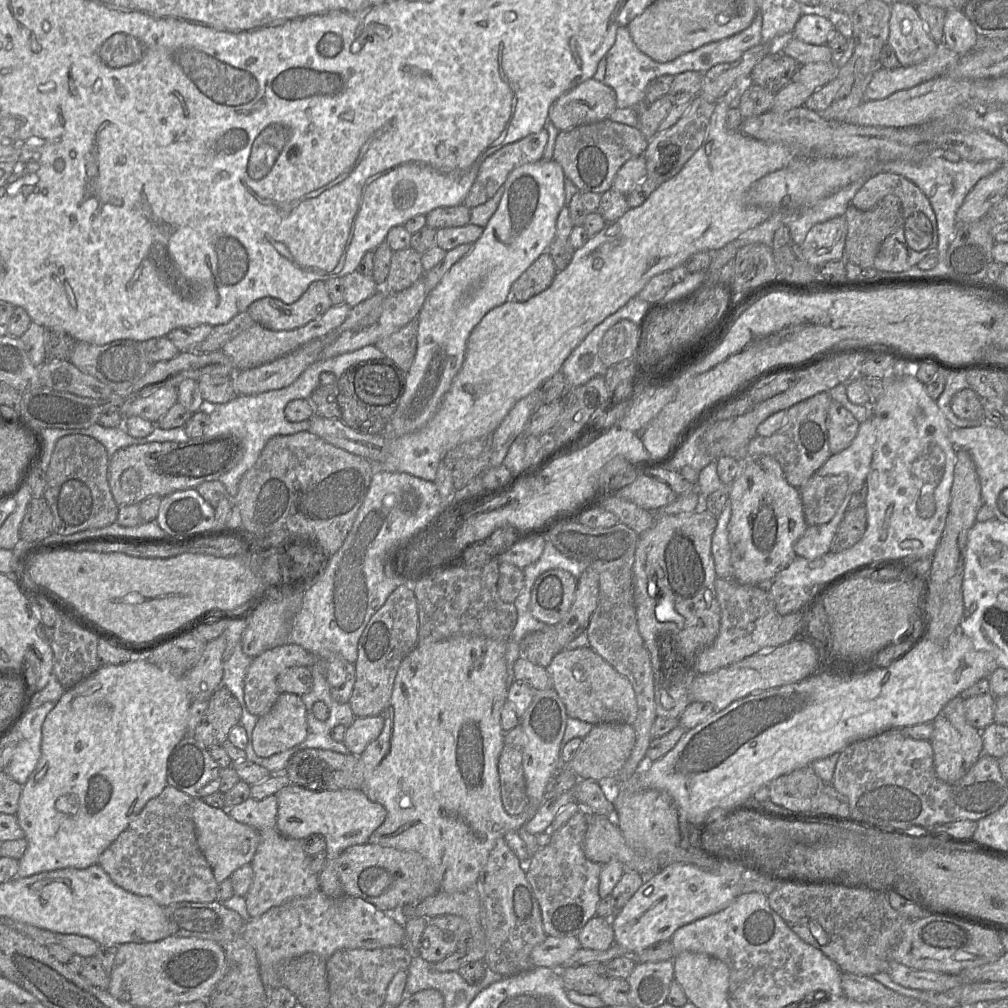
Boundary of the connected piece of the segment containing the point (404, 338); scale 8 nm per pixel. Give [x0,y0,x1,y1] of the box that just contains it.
[374,319,418,373]

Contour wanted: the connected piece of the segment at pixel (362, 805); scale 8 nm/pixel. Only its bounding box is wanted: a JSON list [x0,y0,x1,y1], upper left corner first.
[275,783,386,898]

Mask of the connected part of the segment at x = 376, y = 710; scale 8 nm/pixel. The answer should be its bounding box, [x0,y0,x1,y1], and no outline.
[348,585,418,717]

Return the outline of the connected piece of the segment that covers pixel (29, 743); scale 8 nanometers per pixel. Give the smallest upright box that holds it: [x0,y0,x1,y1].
[3,702,57,785]

